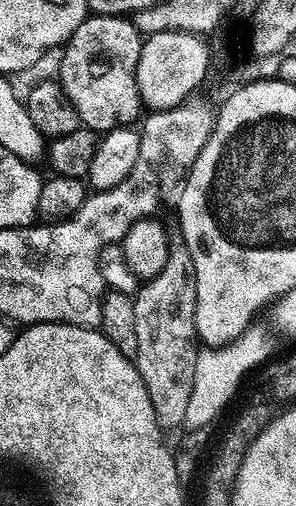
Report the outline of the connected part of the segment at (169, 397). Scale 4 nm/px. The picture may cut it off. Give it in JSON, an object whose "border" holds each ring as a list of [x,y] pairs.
{"border":[[[182,243],[168,246],[166,267],[154,279],[143,282],[134,294],[135,334],[138,335],[138,351],[135,355],[136,369],[142,375],[142,383],[146,383],[146,391],[150,395],[150,403],[154,407],[157,421],[183,422],[186,407],[190,404],[190,391],[194,391],[194,367],[198,352],[196,335],[196,276],[194,275],[194,259],[190,259],[190,251]]]}

